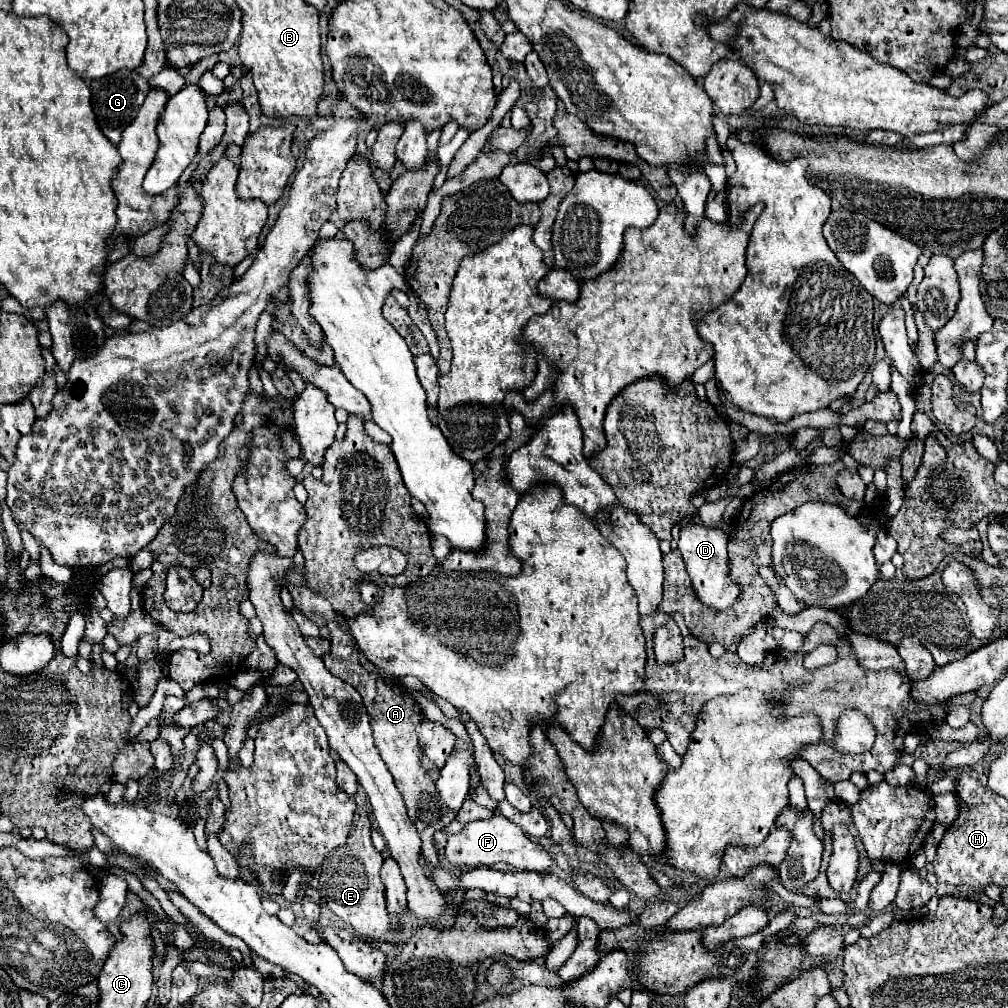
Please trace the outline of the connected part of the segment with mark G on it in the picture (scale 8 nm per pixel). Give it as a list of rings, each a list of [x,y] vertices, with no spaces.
[[[120,70],[114,72],[106,78],[98,78],[90,82],[90,90],[92,90],[92,108],[96,114],[96,122],[102,130],[102,134],[112,142],[118,144],[122,130],[136,118],[146,94],[150,92],[148,82],[136,72],[136,70]]]

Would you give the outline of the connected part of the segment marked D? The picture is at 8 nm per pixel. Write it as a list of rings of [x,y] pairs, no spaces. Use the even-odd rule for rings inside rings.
[[[688,522],[686,526],[682,526],[680,530],[680,540],[678,540],[678,550],[684,558],[686,570],[692,578],[692,586],[696,590],[696,596],[700,598],[702,604],[710,606],[712,610],[724,610],[730,608],[738,594],[740,588],[738,584],[732,584],[728,580],[728,536],[724,530],[720,528],[710,528],[710,526],[702,526],[696,522]]]

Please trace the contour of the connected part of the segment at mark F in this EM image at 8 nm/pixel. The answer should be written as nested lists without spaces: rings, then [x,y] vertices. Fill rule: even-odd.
[[[494,812],[492,818],[488,820],[476,820],[468,822],[458,834],[448,838],[446,844],[446,860],[454,866],[494,866],[498,862],[506,862],[510,866],[524,866],[526,870],[534,872],[548,872],[548,866],[552,864],[552,858],[548,852],[534,840],[530,840],[516,824],[506,820],[502,814]]]

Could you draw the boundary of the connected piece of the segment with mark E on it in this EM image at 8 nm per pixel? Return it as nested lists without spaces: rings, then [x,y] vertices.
[[[362,814],[354,830],[350,832],[346,844],[338,846],[336,850],[330,852],[328,858],[324,858],[310,886],[316,886],[316,890],[326,900],[330,910],[342,922],[350,924],[356,934],[370,938],[384,938],[388,932],[392,932],[392,924],[386,910],[384,884],[380,880],[380,862],[384,862],[384,858],[380,852],[376,852],[370,840],[370,828],[372,828],[370,818]]]

